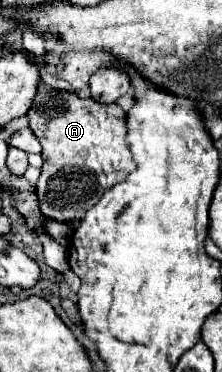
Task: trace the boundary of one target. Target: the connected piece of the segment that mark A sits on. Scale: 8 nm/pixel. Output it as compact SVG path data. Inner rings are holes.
M38 91L26 113L30 129L42 145L42 173L36 183L42 213L48 219L70 223L80 221L100 197L136 169L126 147L126 113L120 105L104 105L94 99L80 99L70 91Z

